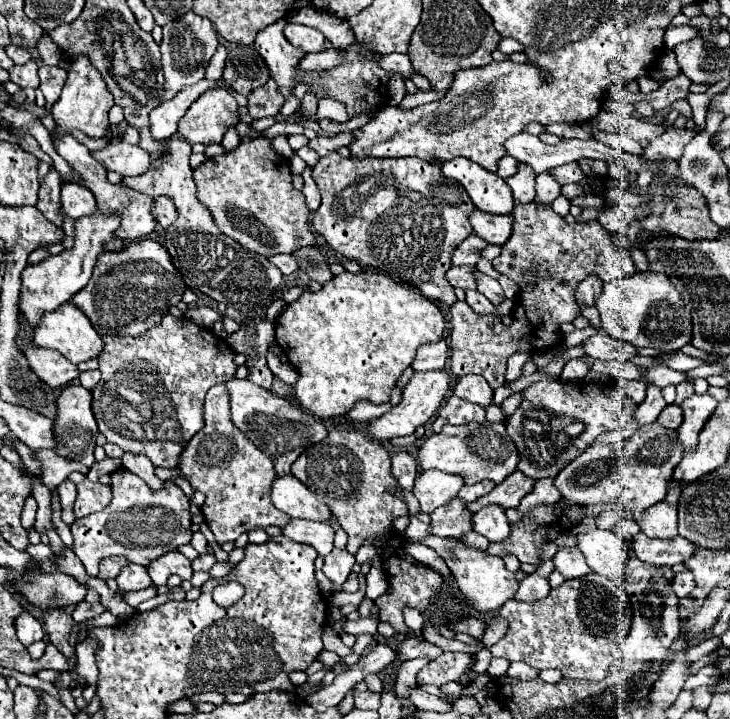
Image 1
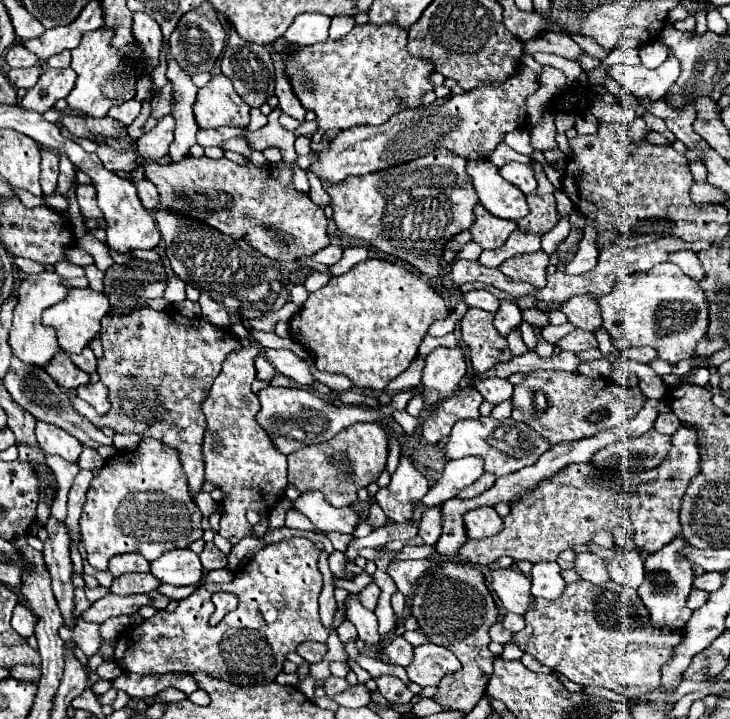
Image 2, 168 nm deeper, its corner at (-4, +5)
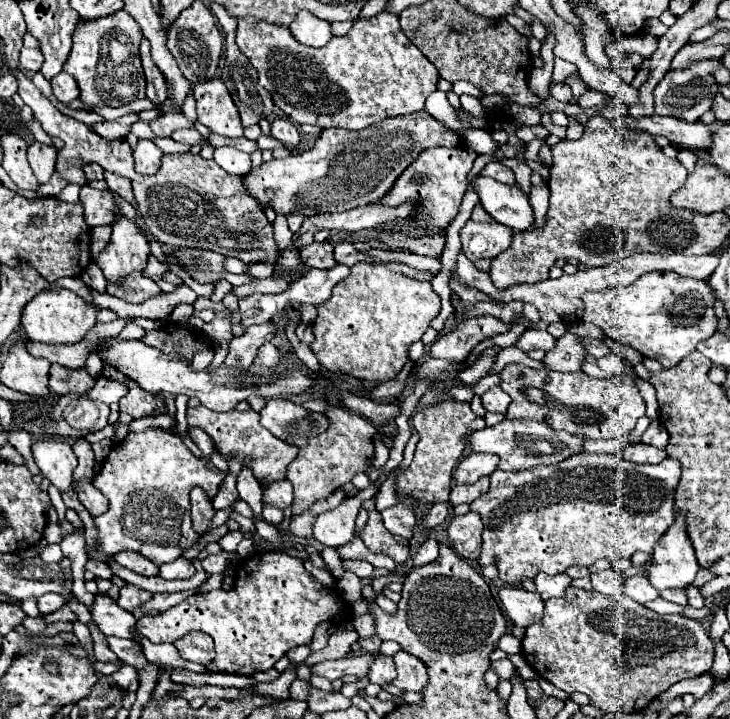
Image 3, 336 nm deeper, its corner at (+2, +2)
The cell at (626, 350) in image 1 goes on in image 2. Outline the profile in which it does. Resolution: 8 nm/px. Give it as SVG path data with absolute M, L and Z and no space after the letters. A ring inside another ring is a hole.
M575 329L571 333L567 333L565 337L561 337L555 347L563 349L563 351L573 351L573 353L579 353L579 351L587 351L591 347L597 347L597 339L595 335L587 333L587 331L581 331L581 329Z

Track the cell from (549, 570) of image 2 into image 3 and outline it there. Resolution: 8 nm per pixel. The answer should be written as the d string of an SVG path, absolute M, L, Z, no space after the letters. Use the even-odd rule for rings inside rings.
M541 572L541 574L535 576L535 588L537 588L537 592L543 600L561 598L565 594L565 588L569 586L569 582L571 582L571 578L567 574L549 576L549 574Z

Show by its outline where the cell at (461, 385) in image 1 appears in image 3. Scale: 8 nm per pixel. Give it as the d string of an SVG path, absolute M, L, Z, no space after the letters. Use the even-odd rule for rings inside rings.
M501 386L489 388L489 390L481 396L481 400L483 400L483 408L485 408L487 412L501 412L501 414L505 414L505 410L507 410L507 406L509 406L509 402L511 402L511 398L501 390Z

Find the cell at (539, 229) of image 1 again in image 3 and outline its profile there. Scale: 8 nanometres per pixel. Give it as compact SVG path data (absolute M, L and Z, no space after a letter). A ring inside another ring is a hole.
M513 158L513 160L505 162L505 164L515 172L517 186L529 196L529 192L531 192L531 174L533 174L533 170L531 170L527 164L521 164L517 158Z

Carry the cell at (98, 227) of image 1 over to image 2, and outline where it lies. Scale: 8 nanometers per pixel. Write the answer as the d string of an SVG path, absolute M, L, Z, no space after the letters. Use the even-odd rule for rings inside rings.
M43 271L39 275L29 275L25 281L21 281L17 295L19 295L19 303L13 311L13 327L9 331L9 347L13 351L15 357L19 357L19 361L27 367L41 367L45 369L47 363L51 361L51 357L55 357L61 349L57 345L57 337L55 337L55 329L53 327L45 327L41 323L41 313L43 309L59 303L65 299L65 295L69 293L69 289L61 283L63 277L59 277L57 273L51 271Z

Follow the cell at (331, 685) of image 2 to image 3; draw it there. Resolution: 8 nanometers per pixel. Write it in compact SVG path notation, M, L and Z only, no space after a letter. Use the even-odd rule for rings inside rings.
M295 678L295 680L291 682L289 692L291 692L291 698L293 698L293 700L307 700L311 688L313 688L313 686L311 686L307 680L303 680L303 678Z

